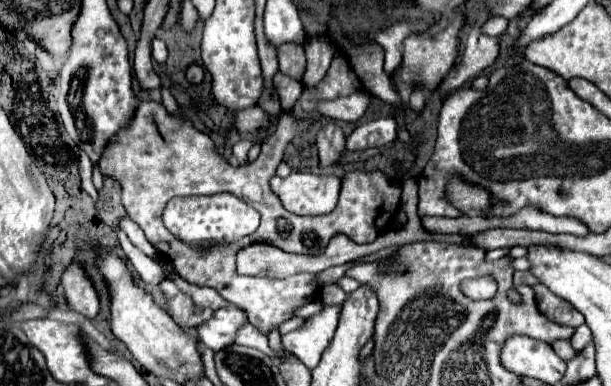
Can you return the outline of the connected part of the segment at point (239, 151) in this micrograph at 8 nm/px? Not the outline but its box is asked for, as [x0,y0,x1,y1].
[231,140,253,164]

